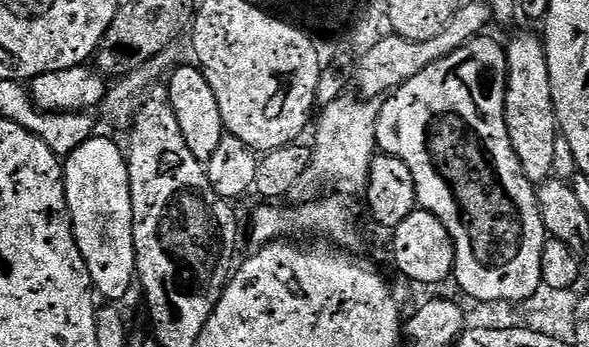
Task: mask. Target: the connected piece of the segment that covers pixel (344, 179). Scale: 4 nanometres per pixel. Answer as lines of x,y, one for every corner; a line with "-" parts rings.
343,94
330,105
324,106
319,113
314,126
316,145
312,144
310,148
311,167
308,167
298,182
295,182
290,195
293,201
303,202
315,197
321,191
319,180
324,184
330,183
331,180
341,180
342,183
360,191
367,185
372,160
378,154
376,127
380,117
381,101
376,98
353,96

